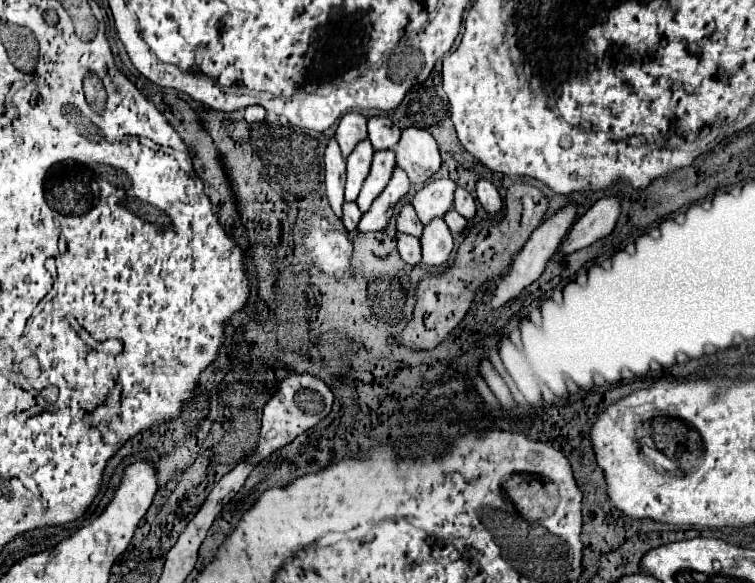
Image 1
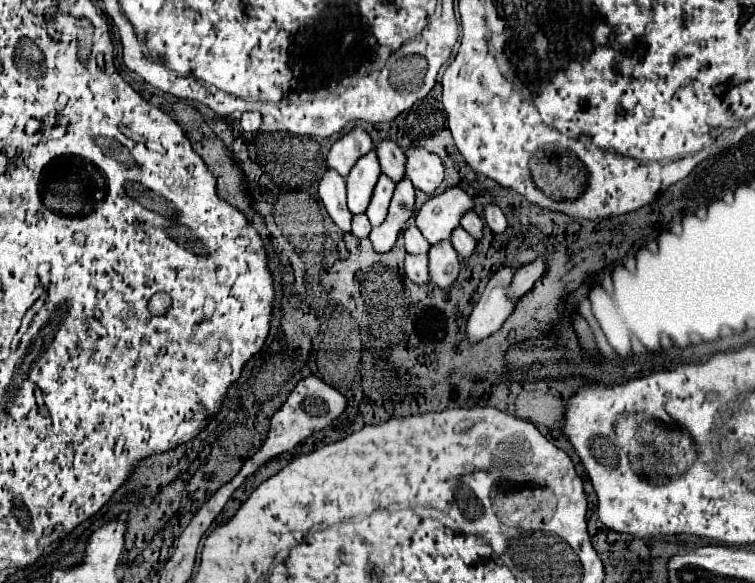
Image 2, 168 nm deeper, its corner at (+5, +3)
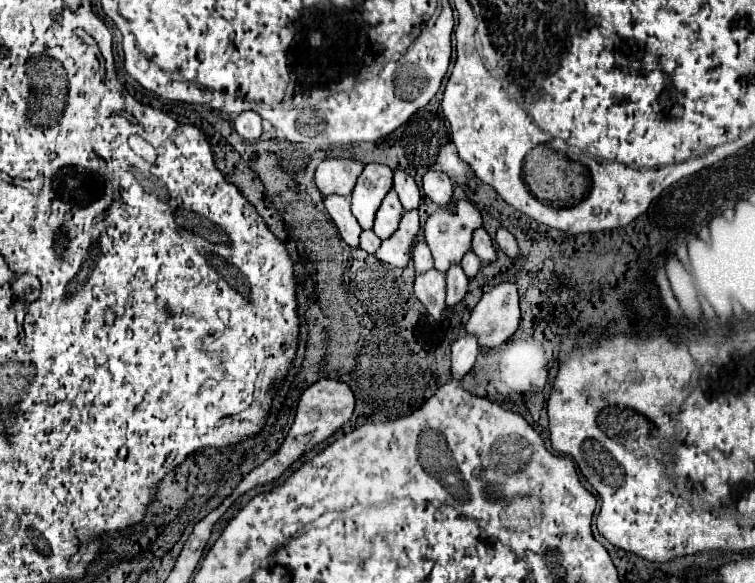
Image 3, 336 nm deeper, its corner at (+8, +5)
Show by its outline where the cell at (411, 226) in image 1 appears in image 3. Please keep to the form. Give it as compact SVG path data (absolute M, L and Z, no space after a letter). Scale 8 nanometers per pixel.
M418 242L418 244L414 246L412 260L414 260L414 264L416 264L416 272L418 272L418 274L424 274L424 272L428 272L428 270L434 268L434 260L432 260L430 248L428 248L424 242Z

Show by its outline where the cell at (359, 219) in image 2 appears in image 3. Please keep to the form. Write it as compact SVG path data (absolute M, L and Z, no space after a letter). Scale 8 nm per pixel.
M364 230L360 236L360 248L366 250L368 254L376 254L376 250L380 248L380 238L372 232L372 230Z

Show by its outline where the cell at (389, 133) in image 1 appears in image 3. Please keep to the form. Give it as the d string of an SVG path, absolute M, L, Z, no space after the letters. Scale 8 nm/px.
M402 170L394 172L394 190L398 192L404 210L414 210L414 208L420 206L420 200L422 200L420 188L414 182L414 178L408 176L406 172L402 172Z

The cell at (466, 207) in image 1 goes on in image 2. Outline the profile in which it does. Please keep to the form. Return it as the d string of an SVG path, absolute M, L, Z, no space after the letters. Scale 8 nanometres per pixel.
M469 210L461 216L461 226L465 226L465 230L475 238L479 240L481 238L481 228L483 228L483 222L481 218L475 214L475 210Z

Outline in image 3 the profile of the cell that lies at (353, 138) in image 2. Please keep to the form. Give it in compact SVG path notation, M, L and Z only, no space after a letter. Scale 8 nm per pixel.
M324 160L316 170L316 186L322 192L322 196L350 196L358 176L362 174L364 166L360 162L350 160Z

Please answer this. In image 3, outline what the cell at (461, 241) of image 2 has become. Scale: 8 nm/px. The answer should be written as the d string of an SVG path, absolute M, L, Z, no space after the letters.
M474 252L466 254L466 258L462 258L462 270L466 272L466 276L468 276L470 280L478 276L480 266L482 266L482 262L480 262L480 258L478 258Z

